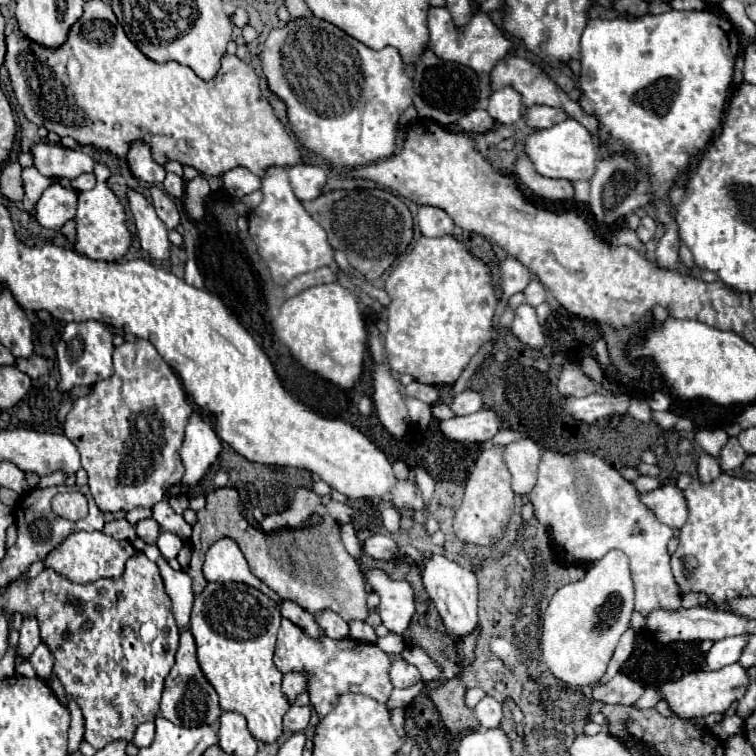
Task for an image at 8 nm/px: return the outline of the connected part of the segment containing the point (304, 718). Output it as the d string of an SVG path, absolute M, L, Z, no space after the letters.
M292 705L286 715L284 715L284 731L304 731L306 725L308 725L308 719L310 719L310 713L312 713L312 707L306 705L306 707L300 707L300 705Z

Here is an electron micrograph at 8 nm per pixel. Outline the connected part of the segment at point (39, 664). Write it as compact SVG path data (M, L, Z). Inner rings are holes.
M40 643L40 645L36 647L36 651L34 651L34 653L32 653L32 657L30 657L30 663L32 663L32 667L36 669L38 677L48 679L48 677L52 675L54 657L52 657L52 653L48 651L48 647L46 647L44 643Z

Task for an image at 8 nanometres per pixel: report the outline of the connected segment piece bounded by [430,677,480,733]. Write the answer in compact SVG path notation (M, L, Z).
M454 677L444 685L440 685L438 689L434 689L430 695L450 733L480 727L478 719L474 719L474 711L464 703L464 693L466 693L464 683L460 681L460 677Z

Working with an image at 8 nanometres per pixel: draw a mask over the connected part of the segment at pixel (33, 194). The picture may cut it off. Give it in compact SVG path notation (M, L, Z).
M34 167L22 169L22 185L24 185L22 205L24 205L24 211L30 211L30 213L32 213L34 203L38 201L38 197L40 197L42 191L44 191L46 187L50 187L52 183L54 183L54 179L40 175Z

